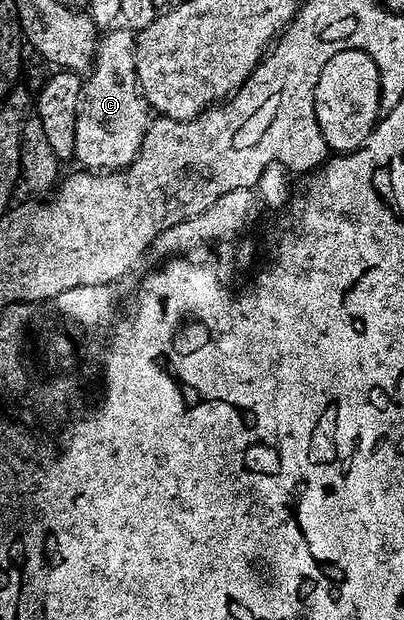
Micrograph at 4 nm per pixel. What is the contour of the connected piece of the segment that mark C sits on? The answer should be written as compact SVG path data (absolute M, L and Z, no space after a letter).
M117 25L100 36L97 41L97 50L93 53L93 61L91 70L88 72L87 78L81 84L81 104L77 107L77 120L75 121L75 129L73 130L72 154L77 154L77 159L82 168L85 169L123 169L132 163L134 157L139 153L139 149L143 145L143 137L147 133L151 122L151 108L145 92L141 89L141 82L137 79L137 40L134 32L128 26Z

